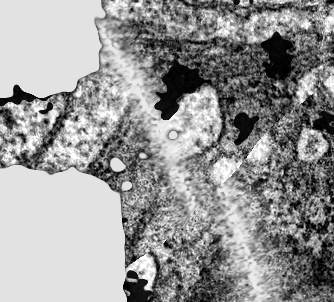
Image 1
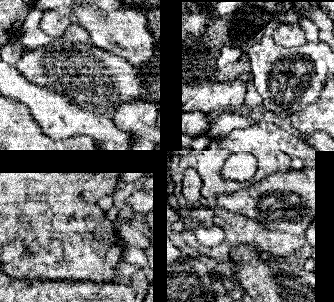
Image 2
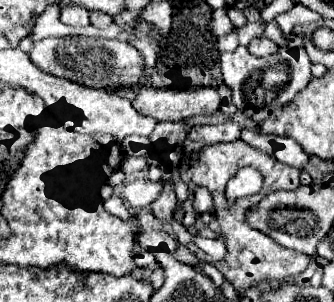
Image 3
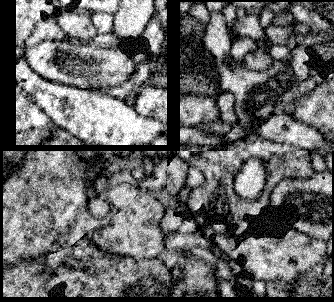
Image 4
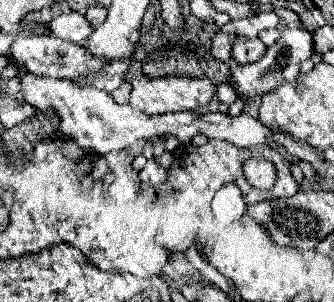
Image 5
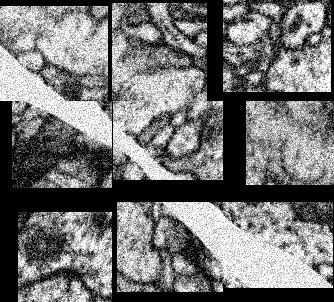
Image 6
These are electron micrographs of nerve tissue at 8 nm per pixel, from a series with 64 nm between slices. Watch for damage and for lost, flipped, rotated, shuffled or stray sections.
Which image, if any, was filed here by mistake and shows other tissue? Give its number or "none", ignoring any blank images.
1

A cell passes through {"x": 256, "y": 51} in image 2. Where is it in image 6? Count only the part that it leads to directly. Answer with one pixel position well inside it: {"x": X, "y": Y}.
{"x": 305, "y": 18}

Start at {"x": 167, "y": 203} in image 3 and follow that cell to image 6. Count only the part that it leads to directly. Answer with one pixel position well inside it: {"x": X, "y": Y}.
{"x": 186, "y": 142}

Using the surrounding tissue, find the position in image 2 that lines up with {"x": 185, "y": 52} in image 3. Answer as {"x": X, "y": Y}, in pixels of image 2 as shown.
{"x": 188, "y": 66}

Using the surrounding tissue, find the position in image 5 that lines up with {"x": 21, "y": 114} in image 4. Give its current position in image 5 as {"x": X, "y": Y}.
{"x": 13, "y": 107}

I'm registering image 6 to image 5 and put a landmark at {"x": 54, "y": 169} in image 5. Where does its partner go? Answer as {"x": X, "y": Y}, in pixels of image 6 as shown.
{"x": 76, "y": 169}

